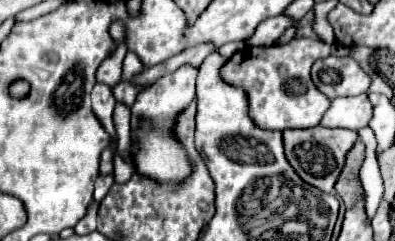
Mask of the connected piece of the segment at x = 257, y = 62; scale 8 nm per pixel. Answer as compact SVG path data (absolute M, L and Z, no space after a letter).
M295 37L285 45L271 47L245 47L237 51L221 75L227 83L233 83L247 91L251 103L251 119L265 129L307 129L319 125L325 111L331 105L327 95L321 95L311 81L311 65L331 53L331 47L319 39Z

